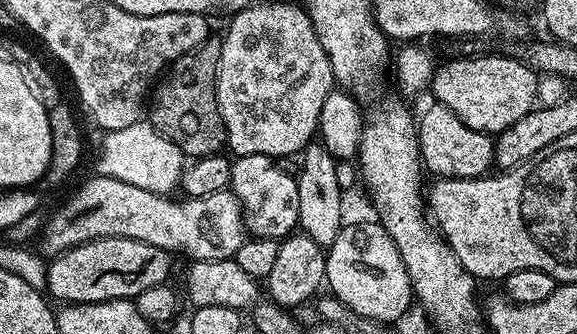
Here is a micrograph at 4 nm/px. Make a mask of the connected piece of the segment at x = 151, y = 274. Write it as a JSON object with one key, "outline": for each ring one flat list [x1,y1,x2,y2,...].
{"outline":[[129,237,94,239,54,256,46,268,45,287,50,298,60,299,58,302,63,305,134,300,135,296,145,293,145,289,153,289,153,285,161,285,172,278,171,259,172,252,145,241,133,241]]}

